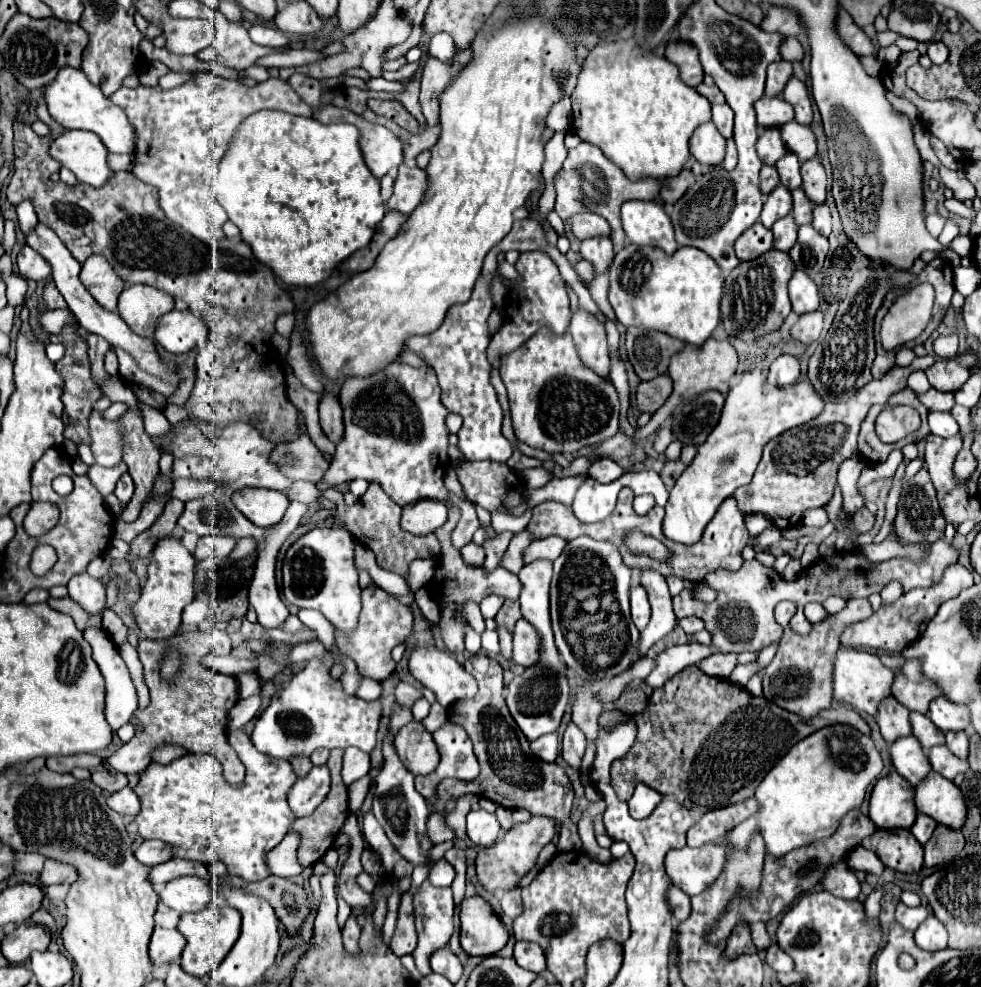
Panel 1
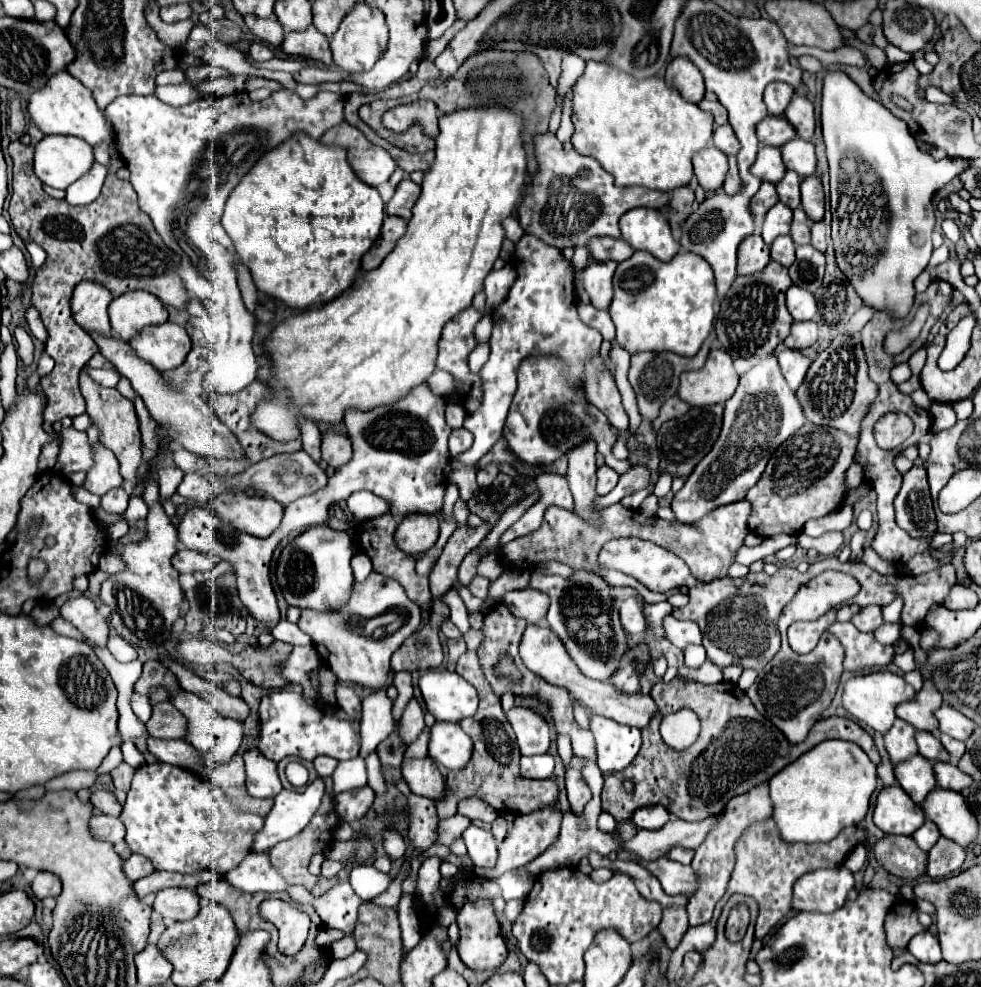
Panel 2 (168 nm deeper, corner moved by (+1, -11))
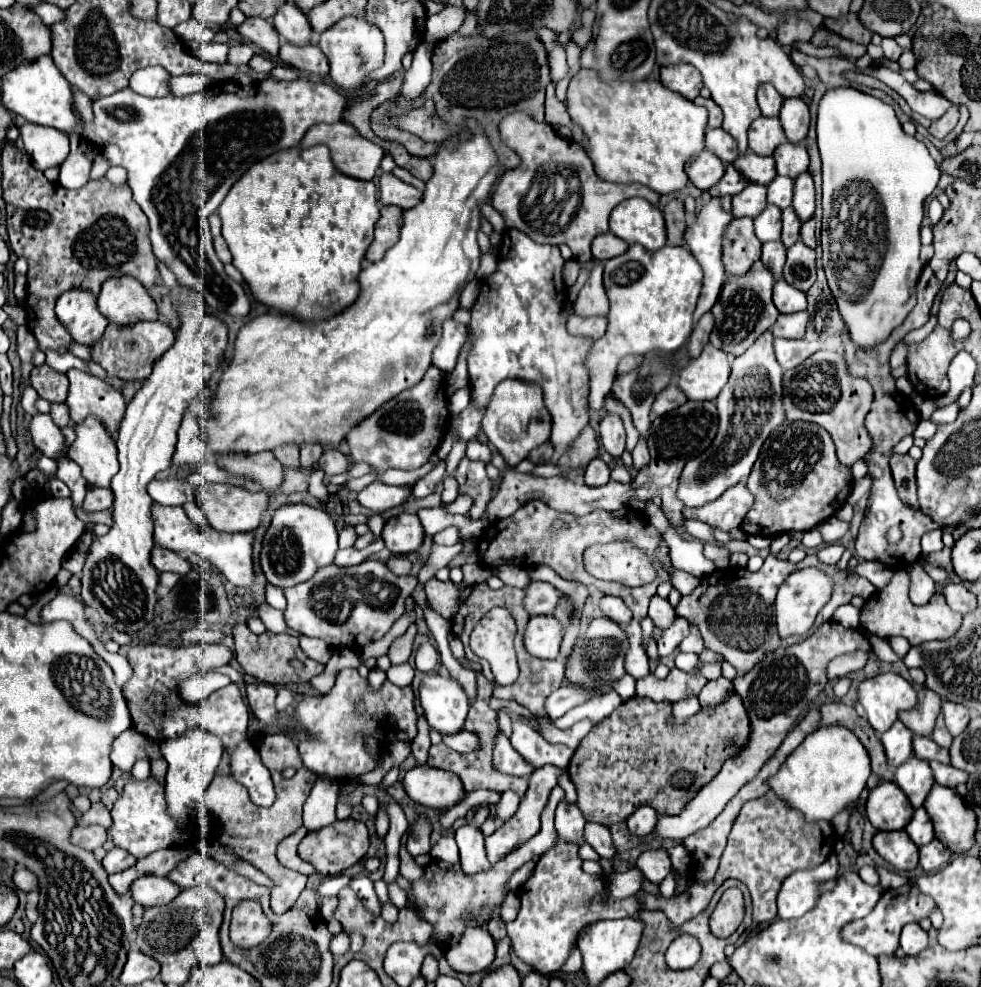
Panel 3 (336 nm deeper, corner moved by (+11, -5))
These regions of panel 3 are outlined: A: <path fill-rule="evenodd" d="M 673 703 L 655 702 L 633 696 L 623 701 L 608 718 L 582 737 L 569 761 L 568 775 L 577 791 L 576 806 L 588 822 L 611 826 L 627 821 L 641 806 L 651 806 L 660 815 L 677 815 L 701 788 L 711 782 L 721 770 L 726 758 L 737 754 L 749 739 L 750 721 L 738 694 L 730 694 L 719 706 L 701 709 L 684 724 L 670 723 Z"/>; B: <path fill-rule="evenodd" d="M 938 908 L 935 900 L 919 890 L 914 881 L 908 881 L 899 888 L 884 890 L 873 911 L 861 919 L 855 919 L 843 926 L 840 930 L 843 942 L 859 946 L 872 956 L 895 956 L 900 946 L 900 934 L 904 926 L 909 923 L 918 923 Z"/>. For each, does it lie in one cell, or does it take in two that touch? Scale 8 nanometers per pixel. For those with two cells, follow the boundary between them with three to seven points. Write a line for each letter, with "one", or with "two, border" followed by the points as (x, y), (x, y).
A: one
B: one

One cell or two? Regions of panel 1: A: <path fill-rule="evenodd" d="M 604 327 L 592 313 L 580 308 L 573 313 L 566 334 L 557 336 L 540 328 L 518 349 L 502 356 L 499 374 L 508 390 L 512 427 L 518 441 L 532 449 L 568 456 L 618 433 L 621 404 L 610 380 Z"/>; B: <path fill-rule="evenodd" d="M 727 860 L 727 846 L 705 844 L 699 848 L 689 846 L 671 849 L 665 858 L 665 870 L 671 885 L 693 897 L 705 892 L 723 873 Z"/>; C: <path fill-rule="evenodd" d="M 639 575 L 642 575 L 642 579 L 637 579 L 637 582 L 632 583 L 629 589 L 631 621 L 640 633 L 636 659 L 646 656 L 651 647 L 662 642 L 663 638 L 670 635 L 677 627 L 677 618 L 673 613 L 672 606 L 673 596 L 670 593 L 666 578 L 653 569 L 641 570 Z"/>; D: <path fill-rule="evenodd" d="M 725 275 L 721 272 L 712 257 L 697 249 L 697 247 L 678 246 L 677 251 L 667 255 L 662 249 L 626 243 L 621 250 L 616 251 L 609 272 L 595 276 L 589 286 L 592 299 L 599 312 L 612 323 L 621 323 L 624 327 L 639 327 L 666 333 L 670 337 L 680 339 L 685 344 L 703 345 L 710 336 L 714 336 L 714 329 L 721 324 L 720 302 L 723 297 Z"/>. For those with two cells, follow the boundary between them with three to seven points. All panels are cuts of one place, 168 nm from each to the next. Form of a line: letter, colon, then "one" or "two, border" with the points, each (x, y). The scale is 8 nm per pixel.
A: two, border (569, 331), (579, 358), (597, 376), (609, 380)
B: one
C: two, border (637, 582), (645, 591), (650, 606), (649, 620), (638, 631)
D: two, border (609, 272), (606, 296), (619, 322)

